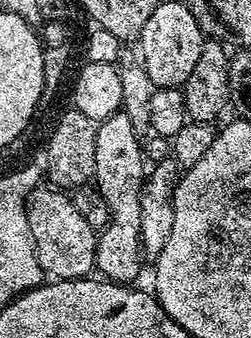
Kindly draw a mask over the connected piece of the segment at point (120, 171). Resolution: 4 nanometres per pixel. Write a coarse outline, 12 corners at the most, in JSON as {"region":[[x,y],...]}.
{"region":[[123,111],[97,125],[93,184],[111,224],[95,268],[134,282],[145,261],[145,154]]}

